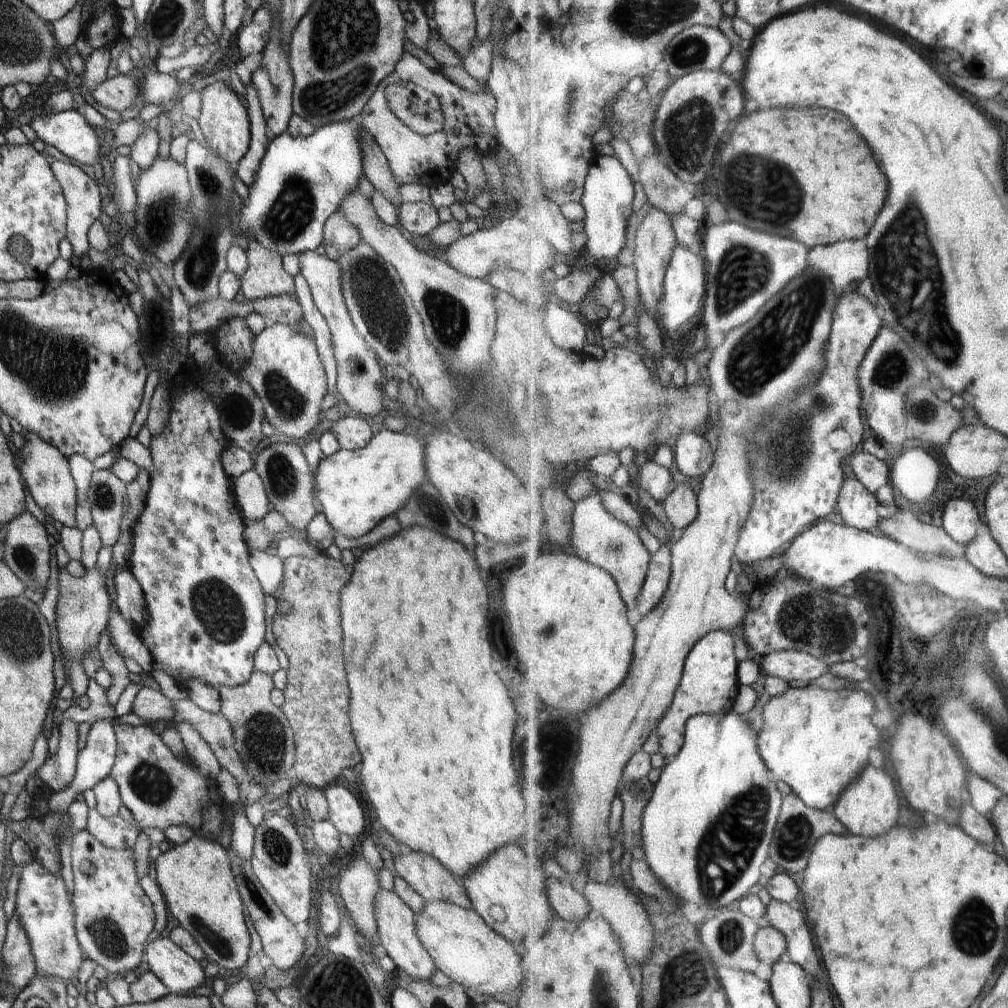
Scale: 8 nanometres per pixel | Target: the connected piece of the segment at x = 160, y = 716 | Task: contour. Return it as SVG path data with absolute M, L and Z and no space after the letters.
M146 686L142 687L136 694L132 712L150 725L154 722L170 724L174 714L176 714L172 702L164 694Z

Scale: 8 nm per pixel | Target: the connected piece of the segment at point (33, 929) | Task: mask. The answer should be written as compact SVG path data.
M34 859L29 864L17 867L20 882L16 890L16 916L32 948L36 970L40 976L56 976L64 984L73 984L78 976L82 962L86 959L75 932L75 912L73 898L64 886L61 874L50 874Z

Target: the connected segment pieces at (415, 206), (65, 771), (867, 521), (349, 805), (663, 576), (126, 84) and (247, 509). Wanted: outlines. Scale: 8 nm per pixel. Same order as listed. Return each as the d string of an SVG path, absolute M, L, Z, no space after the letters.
M401 203L397 215L398 226L415 239L426 238L441 223L437 208L431 203Z
M72 718L62 720L59 726L59 748L54 755L49 755L42 766L44 778L48 774L47 784L54 793L68 790L76 774L78 756L78 723Z
M858 478L845 481L839 496L839 509L846 524L860 530L876 530L880 526L880 502Z
M334 783L323 790L329 806L329 821L339 834L357 838L364 834L364 813L358 800L348 789Z
M662 545L660 550L653 554L644 590L638 598L635 612L631 613L631 621L635 626L662 604L664 596L670 590L672 572L673 547Z
M119 74L96 86L90 92L90 96L102 107L124 112L126 108L134 106L134 102L138 100L138 90L136 90L138 82L140 79L134 80L132 74L128 76Z
M254 469L239 476L233 484L233 490L244 519L256 522L272 510L262 479Z

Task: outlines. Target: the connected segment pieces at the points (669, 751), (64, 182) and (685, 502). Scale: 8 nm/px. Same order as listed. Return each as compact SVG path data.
M713 631L700 638L690 656L686 658L686 672L683 682L676 692L671 709L666 712L657 728L661 754L667 762L678 758L687 741L688 721L699 714L730 714L739 700L741 691L740 663L734 652L733 636L728 632Z
M51 160L50 168L54 173L54 178L60 183L62 194L67 204L67 226L66 238L72 245L73 253L70 257L70 266L75 266L76 258L84 256L88 252L88 232L90 227L98 218L104 217L104 209L101 208L102 200L100 199L100 191L96 182L90 178L80 167L65 163L63 161Z
M684 484L678 485L663 505L666 516L678 529L686 530L700 514L699 494Z

